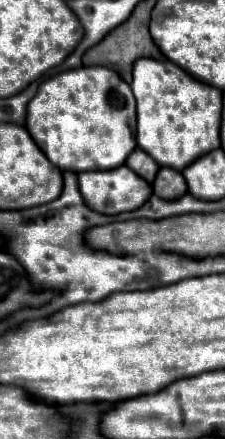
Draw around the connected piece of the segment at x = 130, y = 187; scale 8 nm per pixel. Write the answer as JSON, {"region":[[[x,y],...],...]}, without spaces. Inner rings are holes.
{"region":[[[119,166],[115,170],[107,172],[83,172],[79,174],[79,188],[89,208],[101,212],[101,214],[121,214],[141,208],[149,196],[151,196],[151,184],[145,178],[139,178],[129,166]]]}

